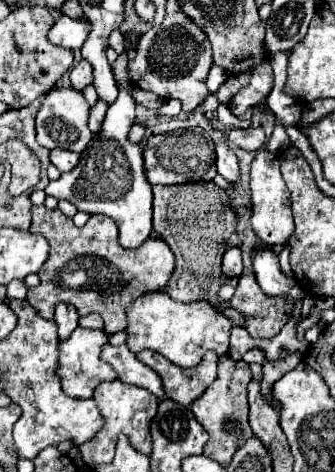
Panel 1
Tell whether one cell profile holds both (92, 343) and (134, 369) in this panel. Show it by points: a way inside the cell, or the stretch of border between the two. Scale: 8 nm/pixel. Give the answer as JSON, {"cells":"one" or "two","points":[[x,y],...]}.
{"cells":"two","points":[[108,343],[102,348],[100,358],[105,363],[110,364],[110,366],[114,368],[117,374],[117,379]]}

